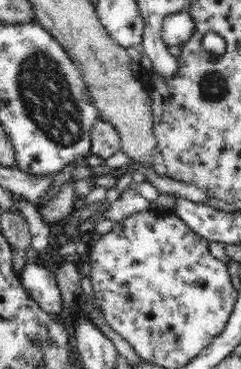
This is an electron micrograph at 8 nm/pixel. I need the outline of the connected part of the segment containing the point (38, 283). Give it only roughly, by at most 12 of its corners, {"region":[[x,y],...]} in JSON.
{"region":[[42,263],[21,272],[30,297],[58,318],[61,291]]}

